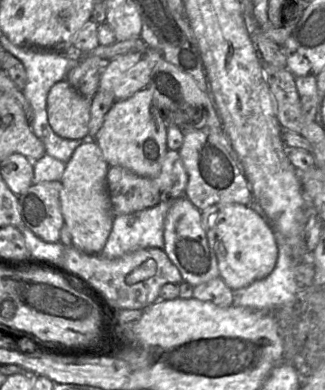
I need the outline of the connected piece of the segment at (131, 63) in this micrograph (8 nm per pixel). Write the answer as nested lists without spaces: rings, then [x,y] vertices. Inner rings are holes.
[[[159,50],[132,52],[104,62],[98,89],[110,92],[115,101],[125,100],[147,87],[152,70],[161,58]]]

